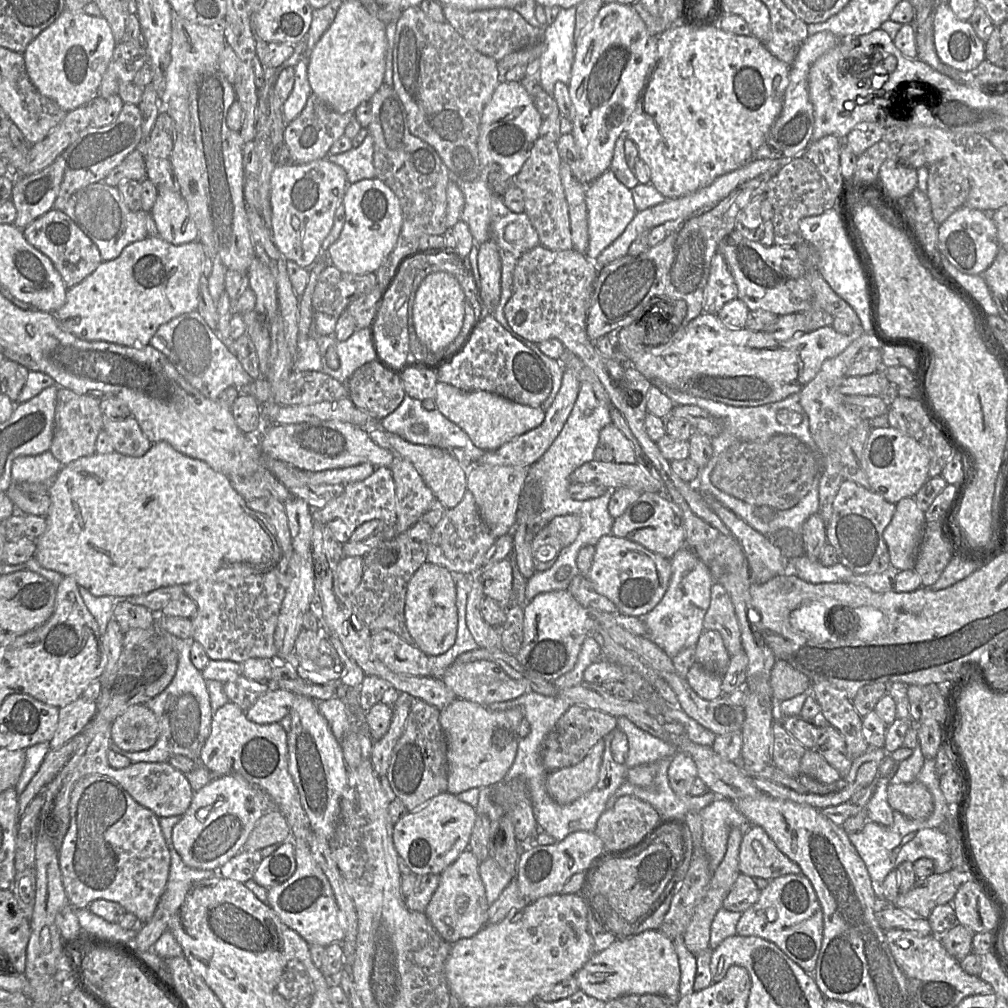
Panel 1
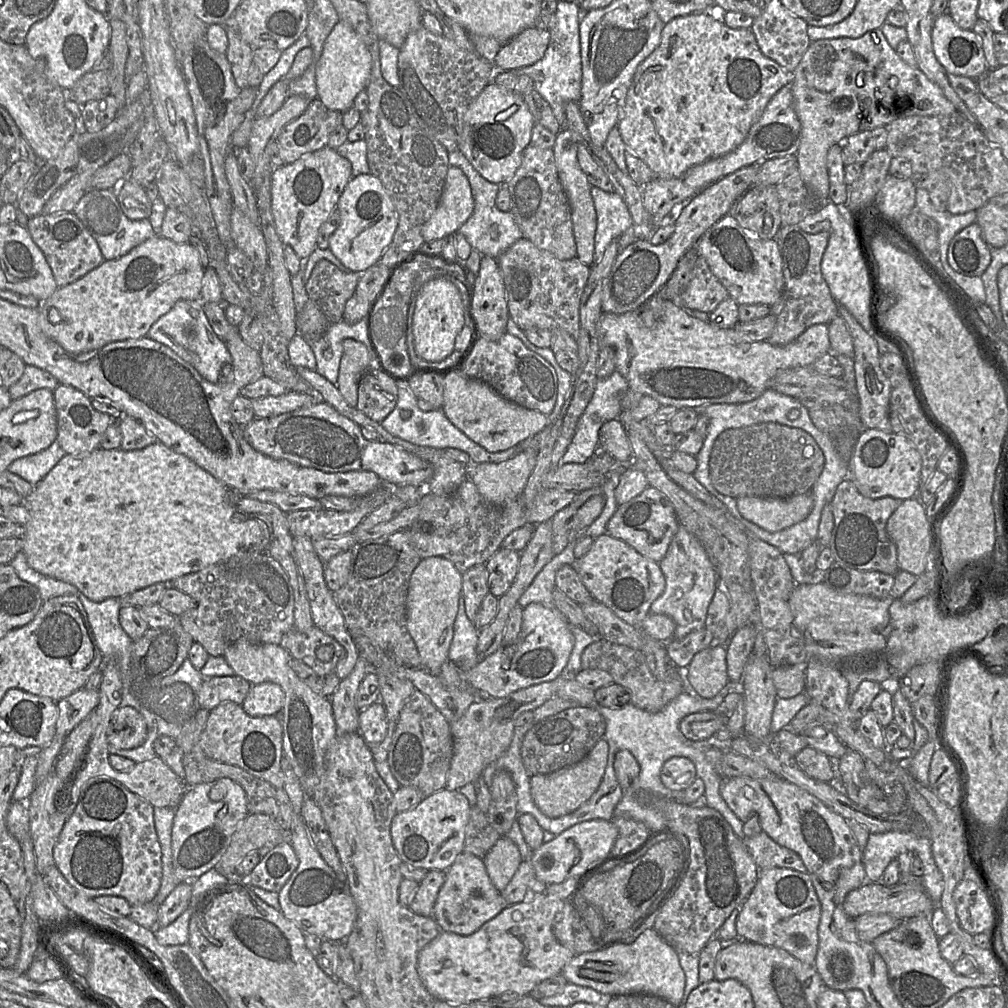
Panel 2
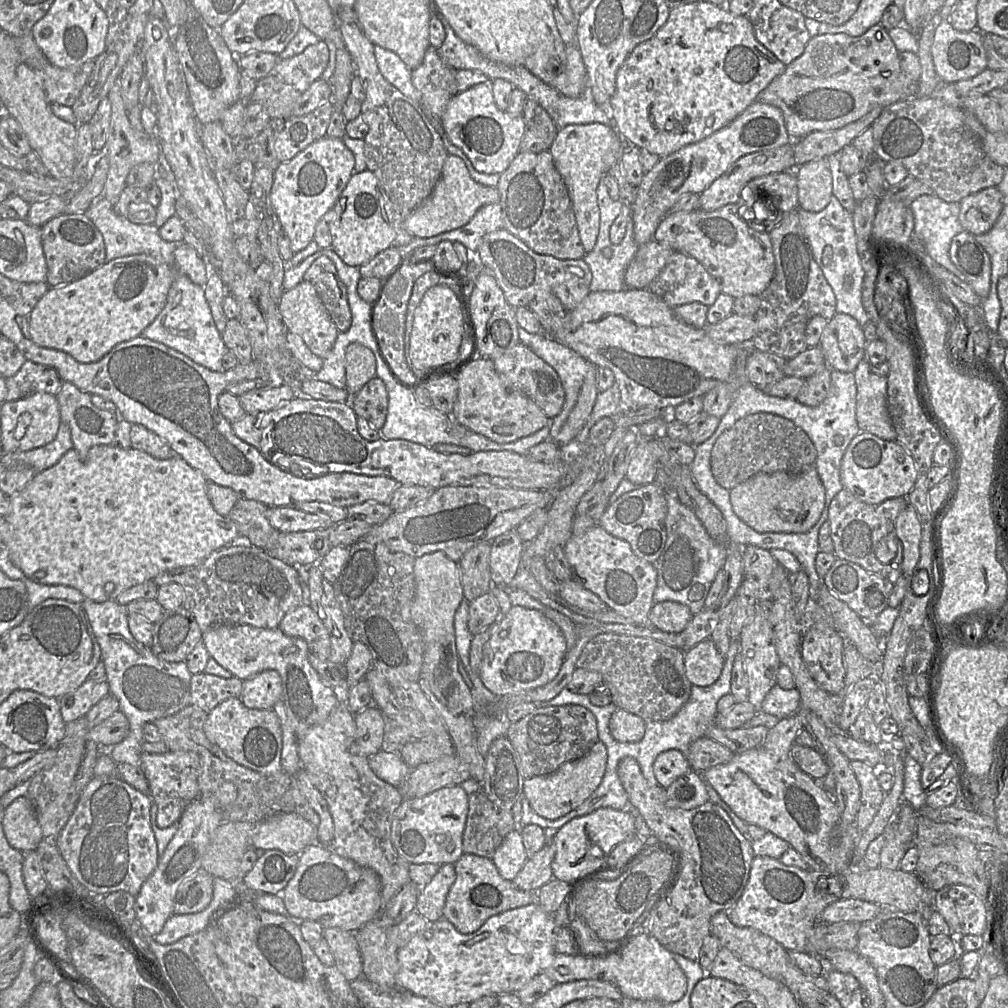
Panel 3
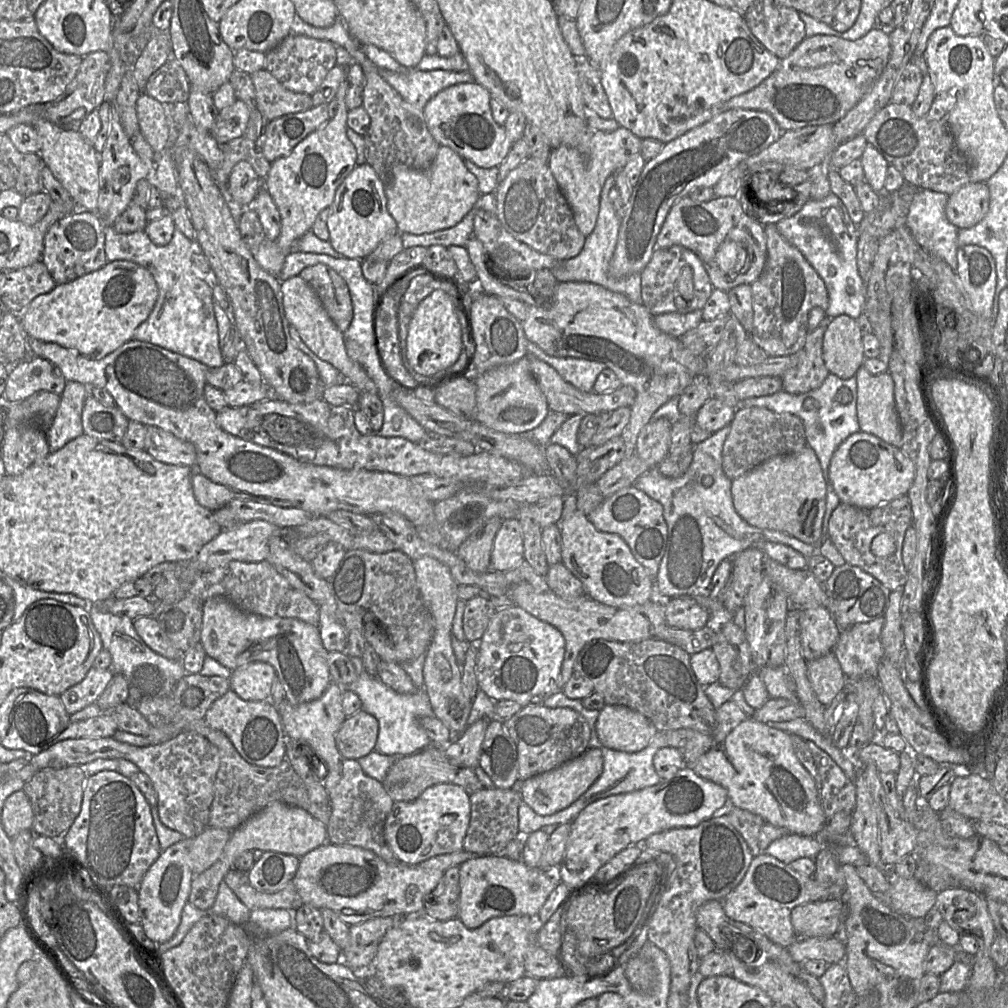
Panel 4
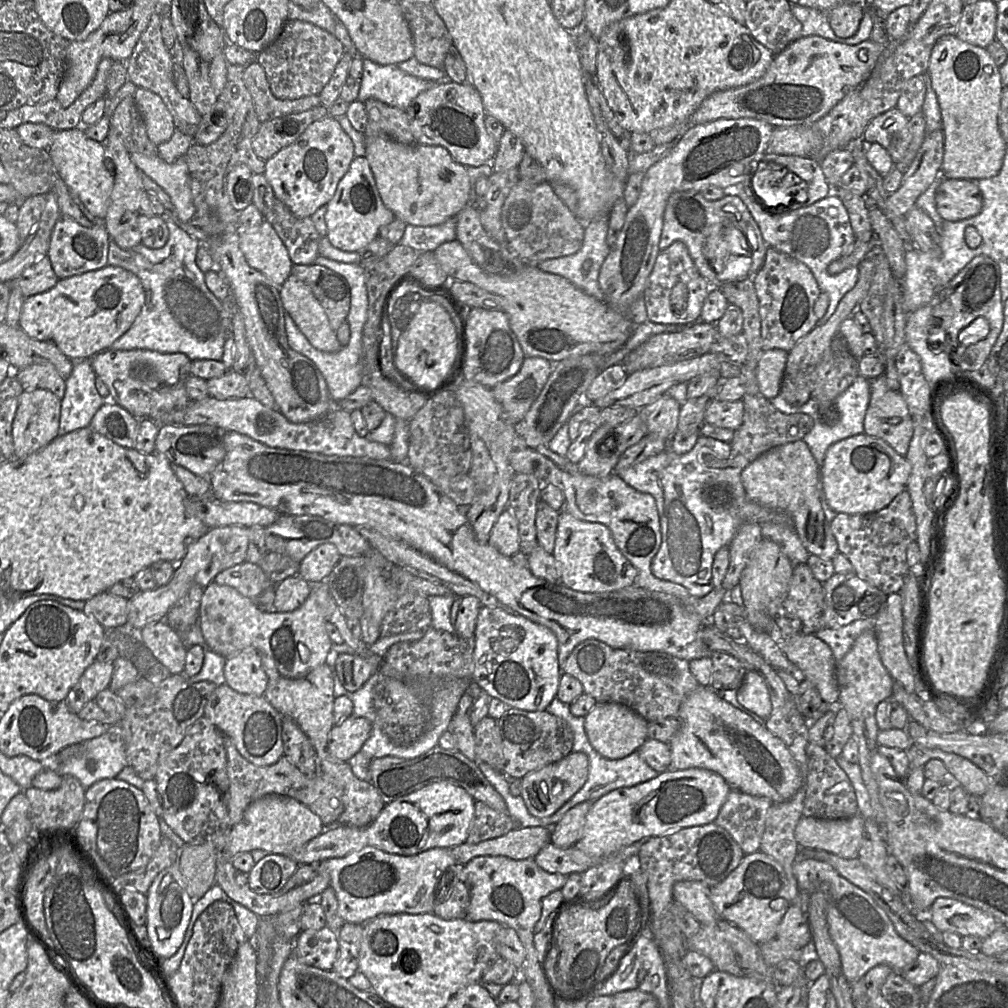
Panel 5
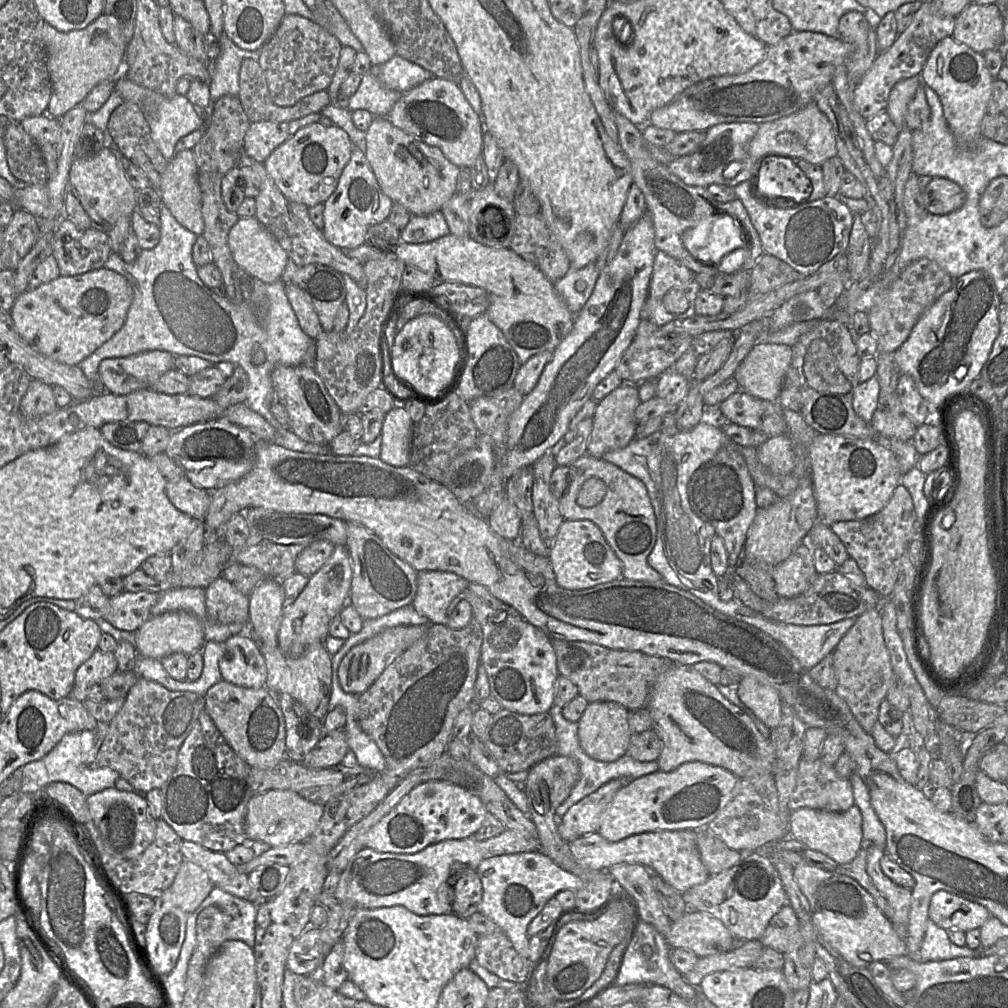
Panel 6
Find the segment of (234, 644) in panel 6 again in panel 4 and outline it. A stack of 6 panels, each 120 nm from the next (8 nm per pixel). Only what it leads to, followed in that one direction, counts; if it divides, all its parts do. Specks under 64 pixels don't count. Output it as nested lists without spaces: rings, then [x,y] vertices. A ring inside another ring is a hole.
[[[253,662],[231,670],[231,689],[245,701],[267,701],[277,674],[267,662]]]

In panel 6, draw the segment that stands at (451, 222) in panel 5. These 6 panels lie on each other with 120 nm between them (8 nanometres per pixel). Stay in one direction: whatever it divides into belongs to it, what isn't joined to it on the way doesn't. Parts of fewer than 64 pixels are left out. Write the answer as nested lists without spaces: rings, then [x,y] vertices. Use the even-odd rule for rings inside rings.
[[[441,211],[428,215],[411,215],[408,224],[400,233],[400,241],[408,244],[422,244],[450,234]]]

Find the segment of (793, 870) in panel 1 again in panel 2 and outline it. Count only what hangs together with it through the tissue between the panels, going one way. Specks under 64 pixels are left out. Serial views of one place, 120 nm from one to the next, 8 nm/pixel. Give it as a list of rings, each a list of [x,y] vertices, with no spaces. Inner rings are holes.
[[[763,831],[745,839],[745,844],[759,870],[777,867],[807,871],[798,854],[780,846]]]

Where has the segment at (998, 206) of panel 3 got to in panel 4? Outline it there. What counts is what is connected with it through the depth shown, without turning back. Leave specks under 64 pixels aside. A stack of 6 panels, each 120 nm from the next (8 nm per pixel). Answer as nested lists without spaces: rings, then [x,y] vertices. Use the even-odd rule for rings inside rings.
[[[970,182],[949,195],[947,219],[958,229],[972,228],[988,213],[990,193],[985,182]]]

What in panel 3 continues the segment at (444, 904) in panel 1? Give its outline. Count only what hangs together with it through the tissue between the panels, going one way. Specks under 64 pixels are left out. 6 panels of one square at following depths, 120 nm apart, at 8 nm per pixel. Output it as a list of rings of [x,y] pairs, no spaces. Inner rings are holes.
[[[463,853],[454,866],[456,878],[447,894],[443,918],[462,934],[477,931],[491,916],[537,903],[537,891],[520,890],[512,881],[502,878],[491,858]]]

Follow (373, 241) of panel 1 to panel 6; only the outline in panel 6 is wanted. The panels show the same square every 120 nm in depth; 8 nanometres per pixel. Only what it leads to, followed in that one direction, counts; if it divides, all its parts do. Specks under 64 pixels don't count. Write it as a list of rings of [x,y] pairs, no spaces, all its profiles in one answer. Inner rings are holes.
[[[353,146],[349,162],[344,167],[337,187],[329,198],[324,202],[322,234],[333,246],[341,250],[350,250],[367,243],[367,232],[372,227],[385,221],[392,209],[393,201],[386,196],[379,187],[379,184],[368,164],[365,154]]]

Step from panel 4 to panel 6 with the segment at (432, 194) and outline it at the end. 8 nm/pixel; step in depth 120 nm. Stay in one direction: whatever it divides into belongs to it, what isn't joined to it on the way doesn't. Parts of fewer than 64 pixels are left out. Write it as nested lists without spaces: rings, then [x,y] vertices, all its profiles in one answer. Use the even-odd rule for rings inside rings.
[[[374,116],[370,127],[365,132],[365,138],[365,157],[380,189],[393,202],[404,206],[411,215],[423,216],[440,211],[442,205],[456,193],[460,168],[451,163],[439,148],[429,146],[415,136],[395,127],[387,117]]]

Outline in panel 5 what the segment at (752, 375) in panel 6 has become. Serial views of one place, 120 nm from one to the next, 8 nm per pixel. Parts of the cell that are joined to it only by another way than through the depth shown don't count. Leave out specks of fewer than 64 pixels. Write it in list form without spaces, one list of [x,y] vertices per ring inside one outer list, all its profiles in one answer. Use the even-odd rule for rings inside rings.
[[[782,349],[762,351],[756,368],[759,391],[768,400],[780,394],[780,385],[789,352]]]

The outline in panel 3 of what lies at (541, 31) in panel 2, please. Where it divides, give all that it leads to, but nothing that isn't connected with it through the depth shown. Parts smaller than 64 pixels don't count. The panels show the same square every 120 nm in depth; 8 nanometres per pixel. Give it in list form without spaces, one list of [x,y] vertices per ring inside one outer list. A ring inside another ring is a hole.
[[[566,45],[564,62],[543,51],[534,52],[525,62],[534,75],[567,97],[581,96],[588,86],[588,73],[577,45]]]

